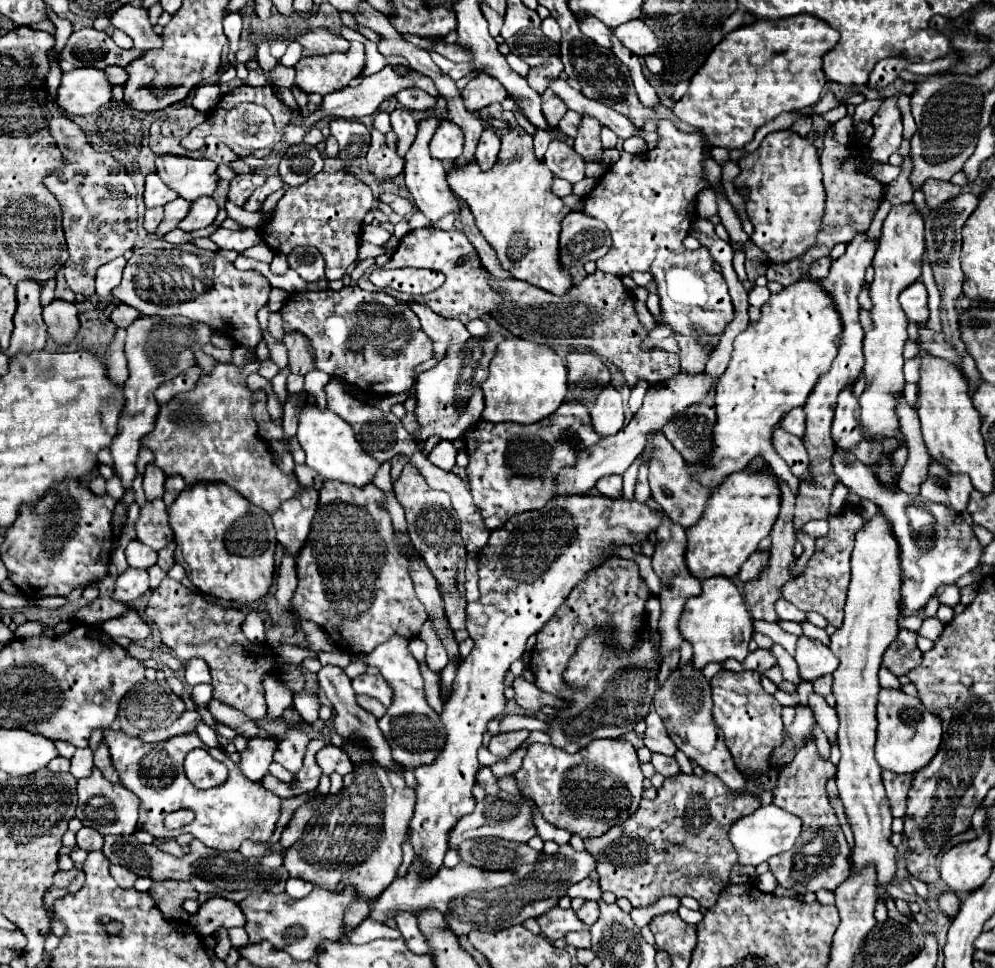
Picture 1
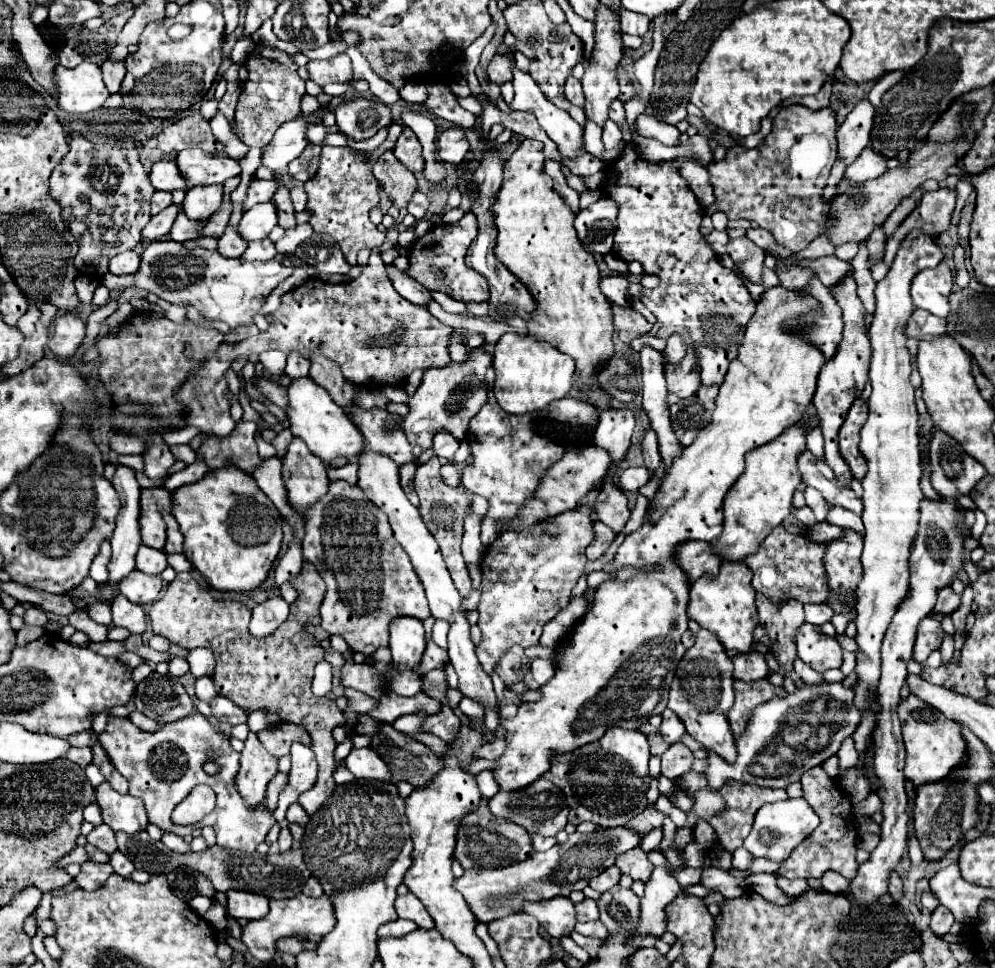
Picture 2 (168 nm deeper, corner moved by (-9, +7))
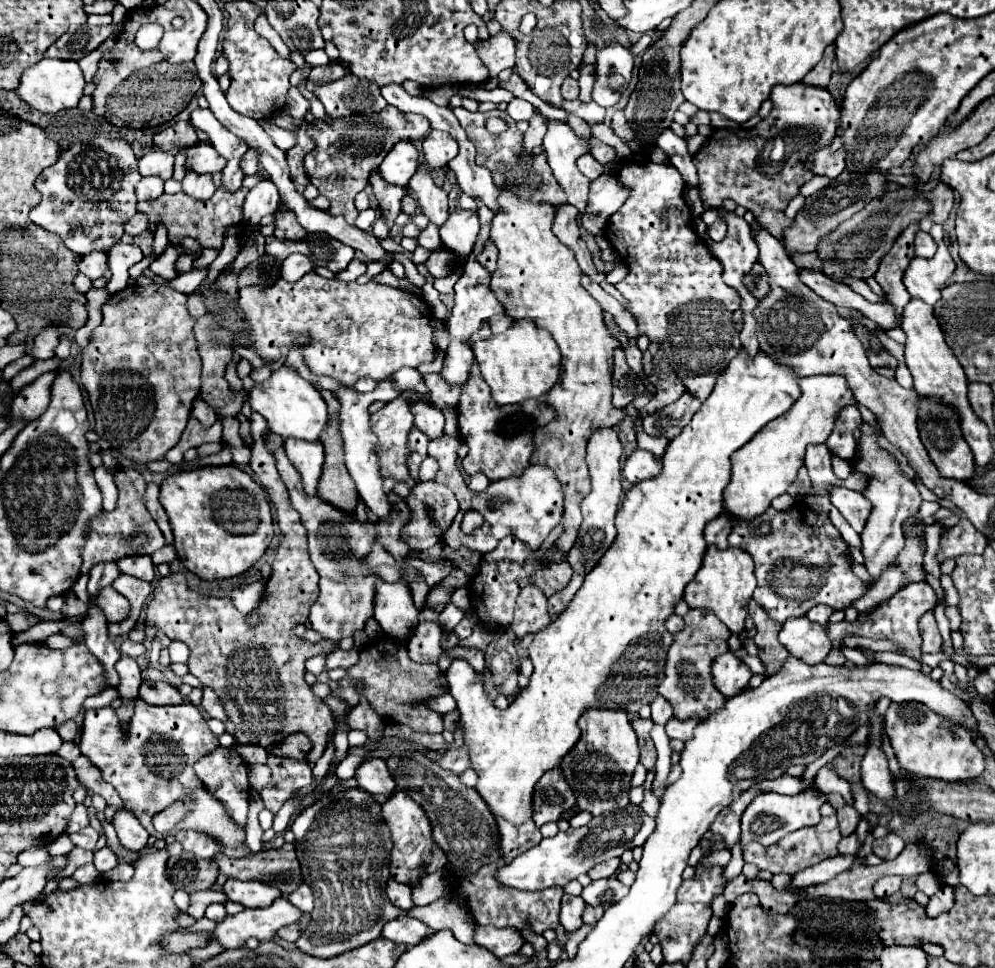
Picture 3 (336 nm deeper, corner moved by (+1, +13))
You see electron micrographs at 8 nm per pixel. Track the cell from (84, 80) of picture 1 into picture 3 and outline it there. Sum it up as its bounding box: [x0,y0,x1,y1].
[17,57,85,113]

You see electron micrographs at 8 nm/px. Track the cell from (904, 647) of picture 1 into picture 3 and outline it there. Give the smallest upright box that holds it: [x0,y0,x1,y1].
[919,611,941,653]

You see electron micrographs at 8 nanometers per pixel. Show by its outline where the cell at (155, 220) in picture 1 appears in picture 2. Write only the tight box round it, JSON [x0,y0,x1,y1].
[151,191,171,215]

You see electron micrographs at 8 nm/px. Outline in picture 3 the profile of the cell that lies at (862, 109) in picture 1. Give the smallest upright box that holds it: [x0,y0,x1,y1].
[807,145,845,179]

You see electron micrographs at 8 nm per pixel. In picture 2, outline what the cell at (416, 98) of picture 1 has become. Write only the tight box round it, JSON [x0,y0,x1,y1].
[425,85,475,129]

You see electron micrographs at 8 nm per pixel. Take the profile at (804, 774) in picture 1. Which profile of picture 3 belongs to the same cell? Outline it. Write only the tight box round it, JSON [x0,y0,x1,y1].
[743,803,841,875]

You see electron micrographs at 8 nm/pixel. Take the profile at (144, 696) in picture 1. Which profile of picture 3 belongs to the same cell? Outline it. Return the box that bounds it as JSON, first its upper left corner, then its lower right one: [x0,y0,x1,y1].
[139,681,185,705]

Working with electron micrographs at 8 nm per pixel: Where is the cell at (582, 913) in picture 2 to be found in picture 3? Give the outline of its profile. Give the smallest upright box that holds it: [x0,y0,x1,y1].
[561,895,585,931]

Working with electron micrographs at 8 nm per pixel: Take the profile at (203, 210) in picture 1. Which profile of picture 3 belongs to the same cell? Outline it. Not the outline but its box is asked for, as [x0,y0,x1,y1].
[183,171,215,201]

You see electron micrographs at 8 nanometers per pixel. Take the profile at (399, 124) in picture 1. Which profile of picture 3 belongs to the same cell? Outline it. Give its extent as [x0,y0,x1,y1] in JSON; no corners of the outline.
[379,139,417,187]

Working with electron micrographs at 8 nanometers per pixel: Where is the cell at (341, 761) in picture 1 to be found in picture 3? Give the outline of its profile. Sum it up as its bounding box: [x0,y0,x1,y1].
[355,759,397,795]

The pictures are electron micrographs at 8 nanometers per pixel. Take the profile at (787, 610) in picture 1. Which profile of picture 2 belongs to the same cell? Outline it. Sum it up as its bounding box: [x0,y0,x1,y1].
[805,603,833,625]

